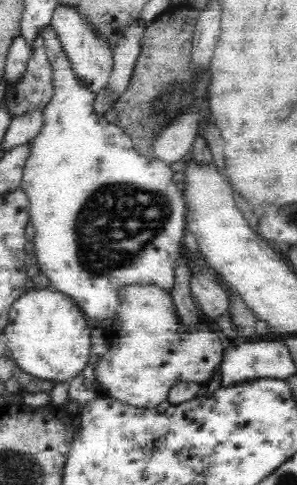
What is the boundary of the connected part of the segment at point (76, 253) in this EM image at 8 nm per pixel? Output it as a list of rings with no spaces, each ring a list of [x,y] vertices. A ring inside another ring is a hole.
[[[46,27],[43,30],[43,37],[48,60],[53,68],[54,94],[43,110],[43,126],[39,130],[38,136],[35,136],[30,142],[30,154],[28,154],[28,158],[24,162],[20,186],[22,191],[26,193],[26,197],[28,197],[29,220],[32,222],[35,232],[32,240],[34,245],[32,254],[36,259],[39,272],[45,274],[48,279],[48,288],[56,289],[60,293],[68,295],[72,301],[78,304],[82,313],[85,314],[87,322],[90,323],[91,331],[105,329],[108,326],[112,326],[117,319],[118,288],[128,285],[149,285],[150,283],[158,285],[169,292],[174,288],[177,258],[182,254],[184,247],[183,235],[186,232],[184,201],[174,184],[173,171],[170,165],[155,157],[148,158],[146,155],[138,153],[134,142],[130,140],[125,131],[107,122],[105,115],[94,113],[93,102],[95,94],[74,77],[74,73],[70,69],[70,63],[68,63],[68,57],[64,55],[54,29]]]

